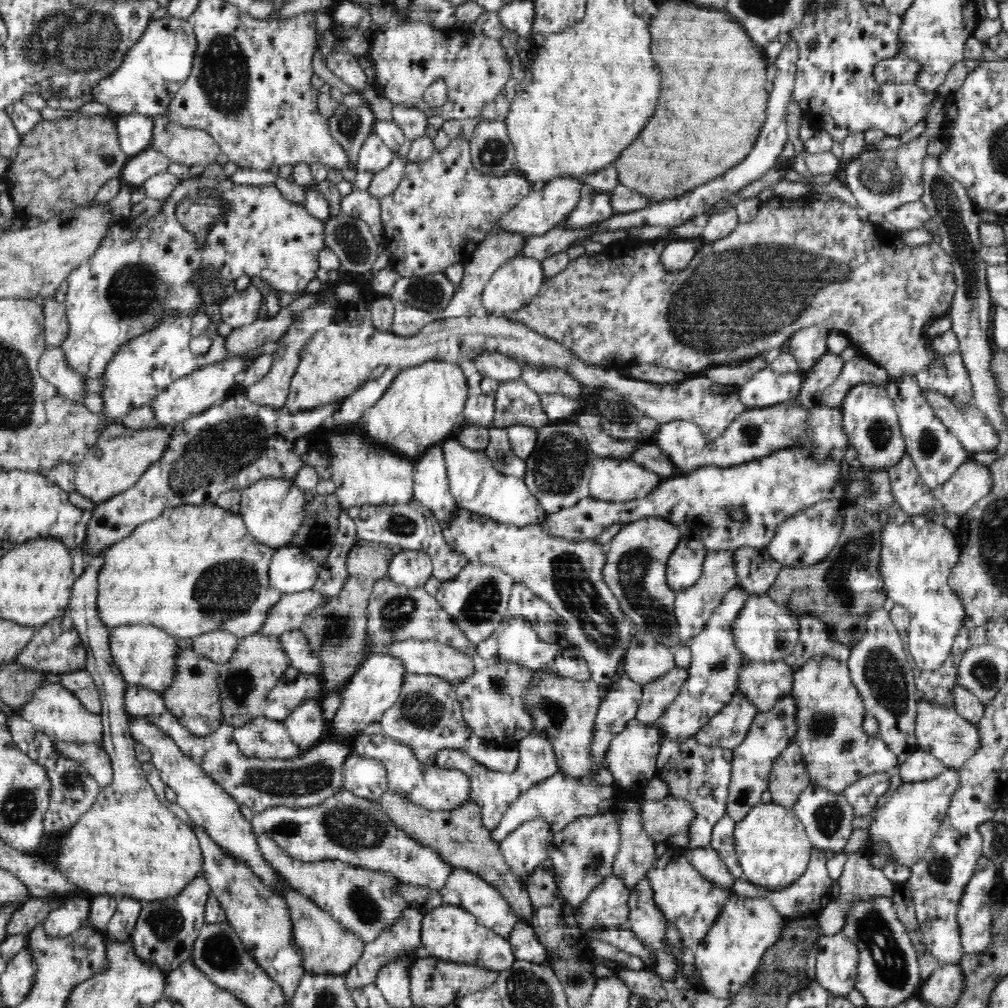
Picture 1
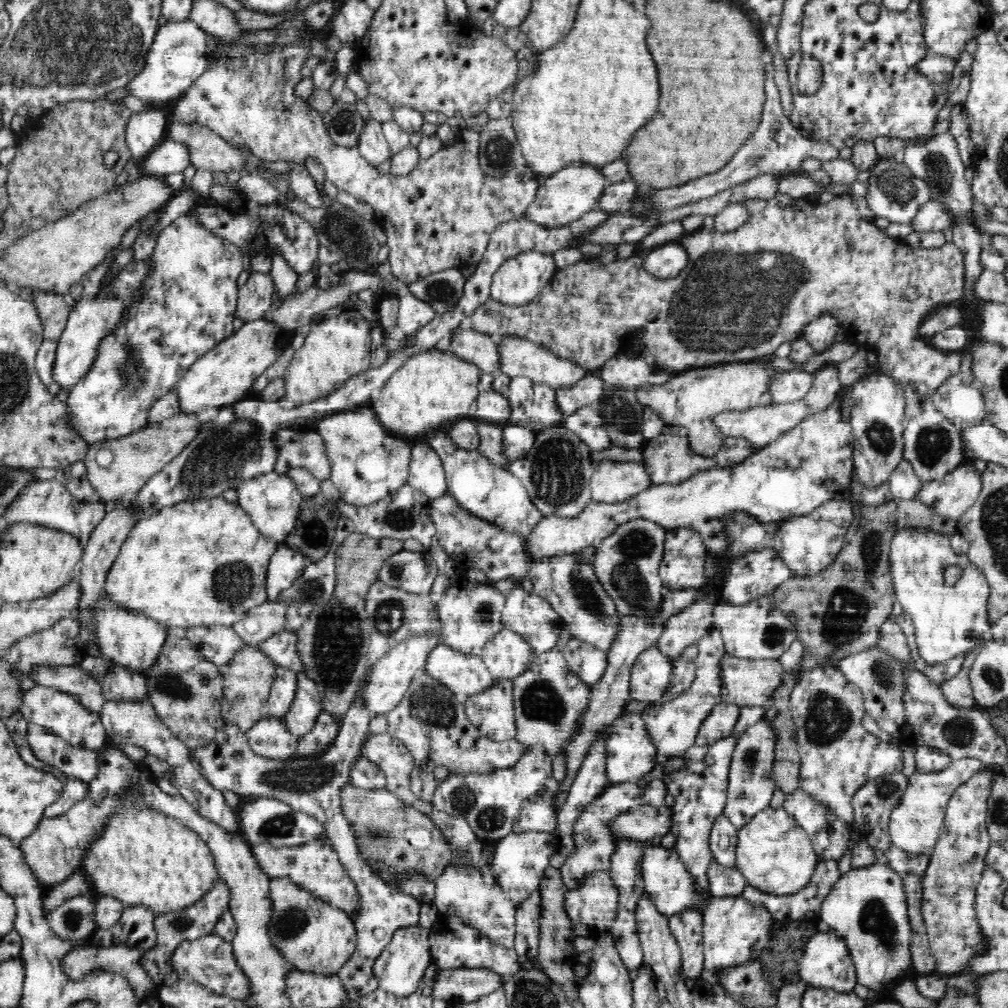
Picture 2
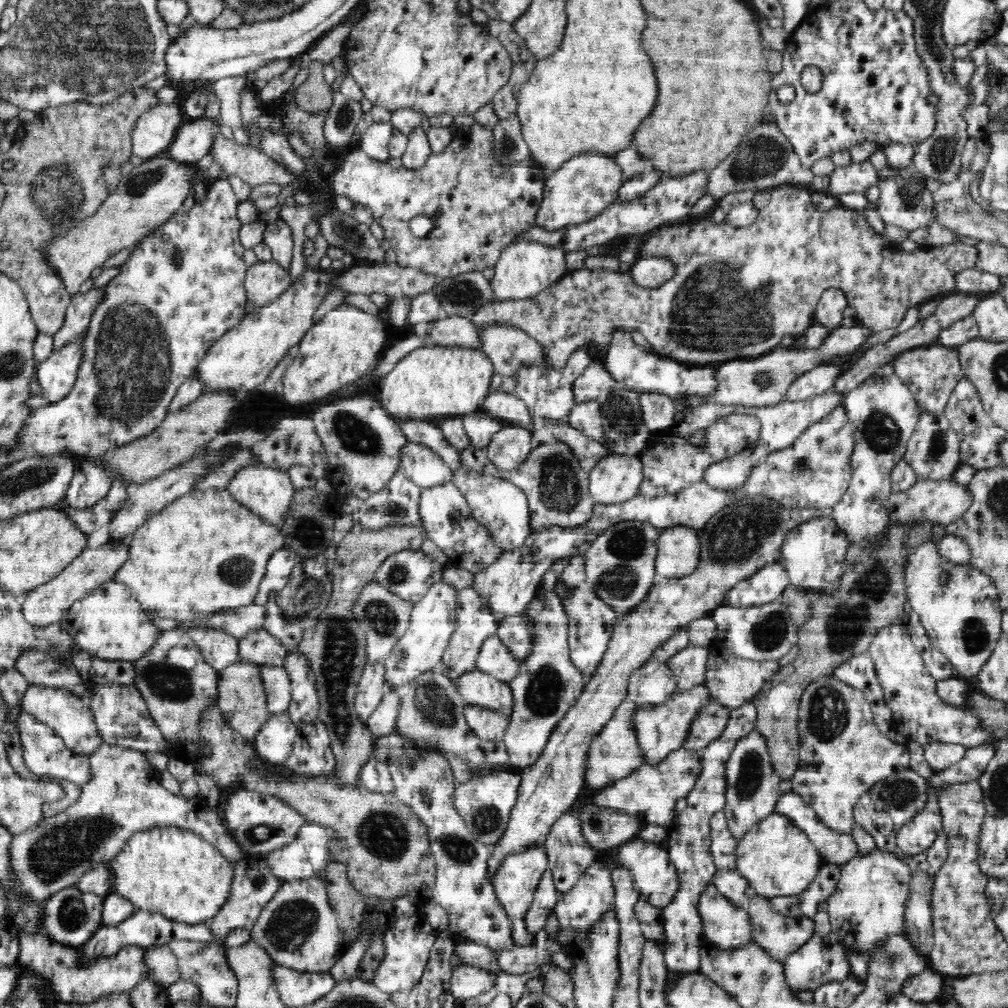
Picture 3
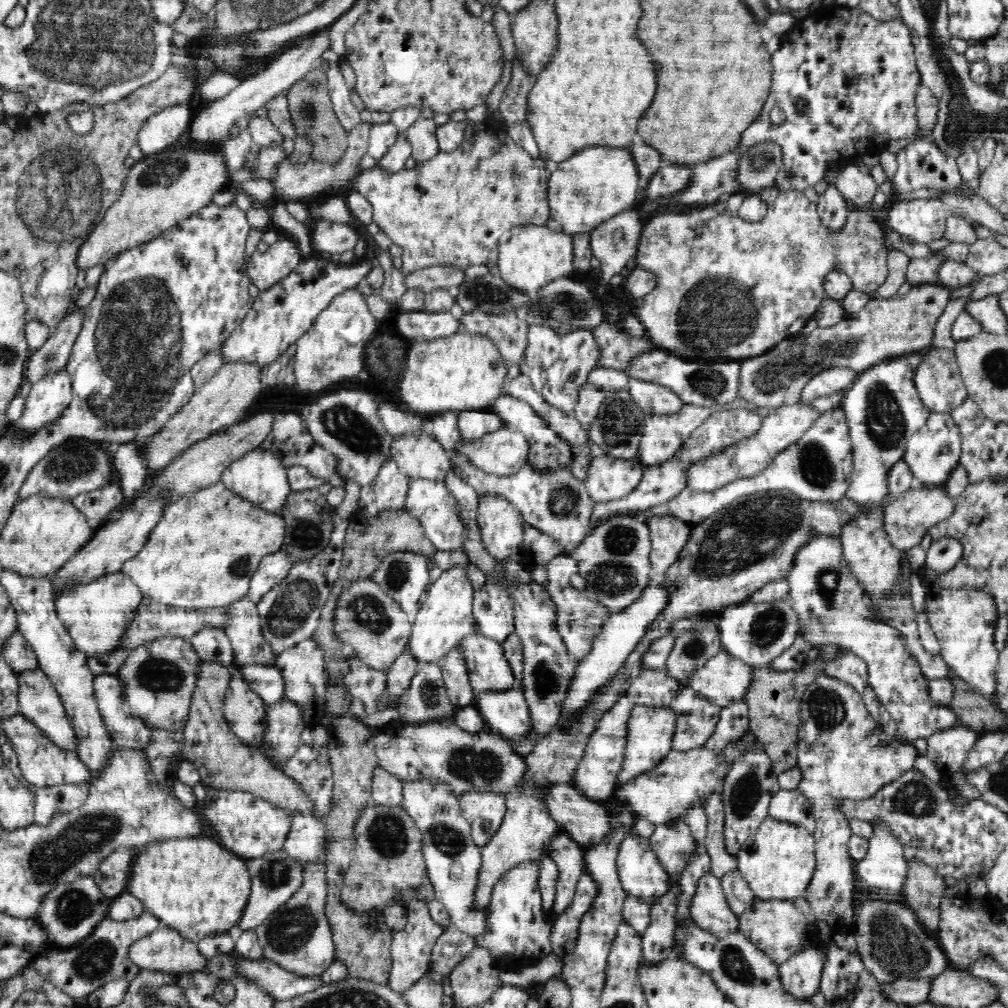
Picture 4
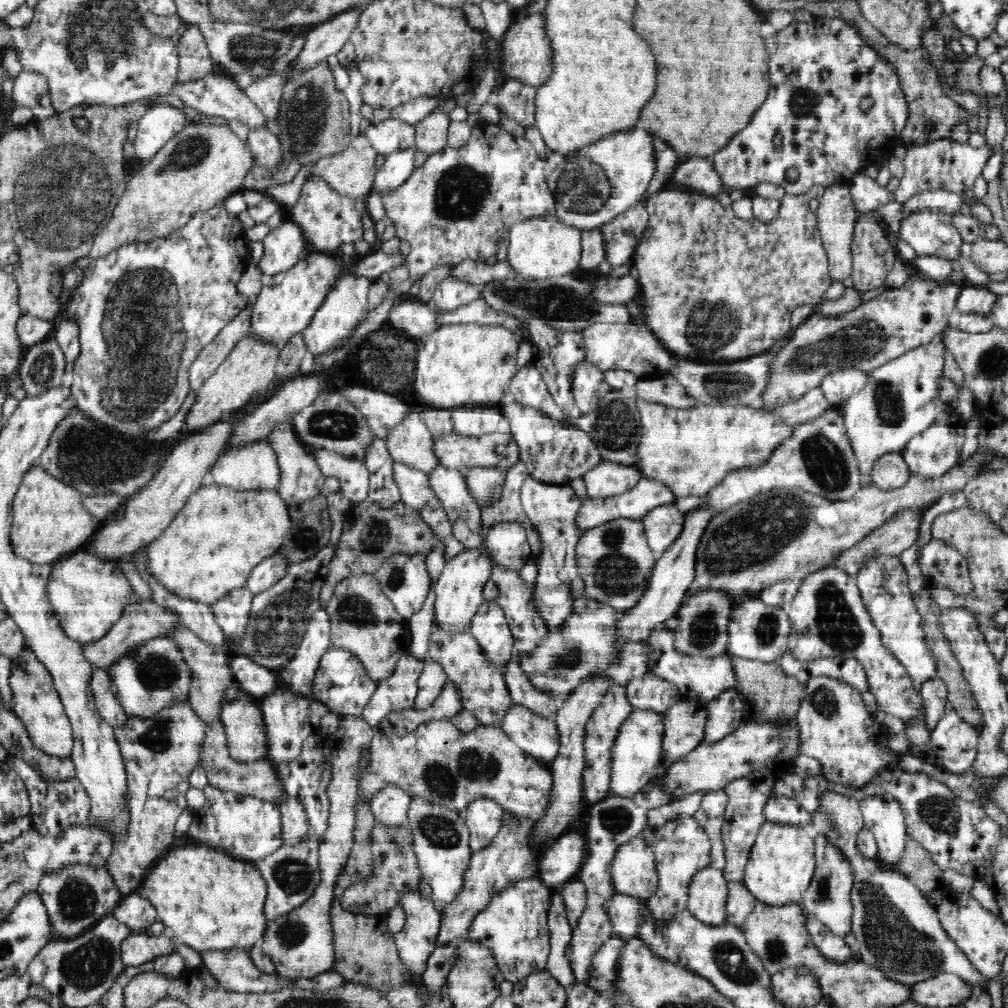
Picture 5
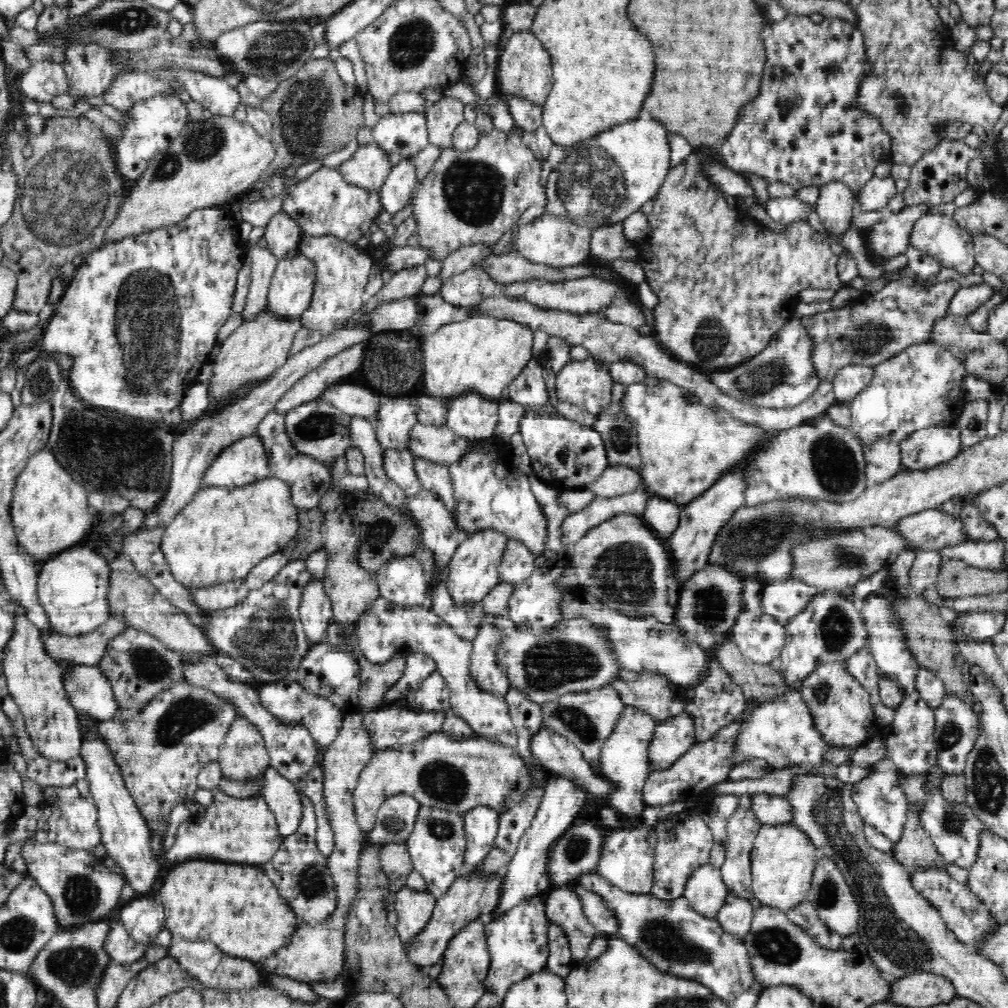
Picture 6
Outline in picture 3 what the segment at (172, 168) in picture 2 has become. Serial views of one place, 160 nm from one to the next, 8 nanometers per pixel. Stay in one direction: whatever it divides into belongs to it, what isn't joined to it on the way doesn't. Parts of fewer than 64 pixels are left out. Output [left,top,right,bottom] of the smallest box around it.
[168,117,219,164]

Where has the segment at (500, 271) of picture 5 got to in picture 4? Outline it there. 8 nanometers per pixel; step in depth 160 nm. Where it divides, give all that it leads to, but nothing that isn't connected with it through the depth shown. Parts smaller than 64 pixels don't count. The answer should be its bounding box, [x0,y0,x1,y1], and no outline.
[402,265,464,292]

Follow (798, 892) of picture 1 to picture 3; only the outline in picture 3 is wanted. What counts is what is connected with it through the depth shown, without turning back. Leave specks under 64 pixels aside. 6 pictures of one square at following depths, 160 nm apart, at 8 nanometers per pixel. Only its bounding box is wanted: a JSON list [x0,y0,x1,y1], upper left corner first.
[772,862,841,919]

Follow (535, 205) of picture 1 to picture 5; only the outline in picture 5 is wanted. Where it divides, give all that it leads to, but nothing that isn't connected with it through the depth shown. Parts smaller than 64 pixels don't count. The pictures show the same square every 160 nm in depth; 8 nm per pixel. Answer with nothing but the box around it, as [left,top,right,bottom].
[547,126,655,232]

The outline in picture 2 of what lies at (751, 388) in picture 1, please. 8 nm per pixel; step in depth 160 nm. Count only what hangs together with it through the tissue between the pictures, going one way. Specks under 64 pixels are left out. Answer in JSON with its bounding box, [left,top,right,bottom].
[770,371,813,403]

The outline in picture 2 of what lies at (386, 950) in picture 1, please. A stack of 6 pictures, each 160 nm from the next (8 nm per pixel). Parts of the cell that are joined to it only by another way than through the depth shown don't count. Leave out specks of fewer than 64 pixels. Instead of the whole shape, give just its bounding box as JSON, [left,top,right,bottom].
[189,667,421,997]

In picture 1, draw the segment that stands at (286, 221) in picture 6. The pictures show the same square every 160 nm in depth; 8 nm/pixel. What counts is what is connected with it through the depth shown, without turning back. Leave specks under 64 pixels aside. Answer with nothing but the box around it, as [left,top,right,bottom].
[221,281,264,329]

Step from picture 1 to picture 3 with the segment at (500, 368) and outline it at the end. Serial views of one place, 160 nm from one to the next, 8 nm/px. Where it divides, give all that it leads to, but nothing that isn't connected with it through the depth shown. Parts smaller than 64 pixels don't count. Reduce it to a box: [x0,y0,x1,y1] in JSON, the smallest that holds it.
[428,315,482,349]

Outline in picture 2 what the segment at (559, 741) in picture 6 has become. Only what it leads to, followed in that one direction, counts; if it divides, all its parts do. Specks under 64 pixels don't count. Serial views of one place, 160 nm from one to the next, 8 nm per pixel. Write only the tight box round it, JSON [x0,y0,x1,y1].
[425,642,495,699]

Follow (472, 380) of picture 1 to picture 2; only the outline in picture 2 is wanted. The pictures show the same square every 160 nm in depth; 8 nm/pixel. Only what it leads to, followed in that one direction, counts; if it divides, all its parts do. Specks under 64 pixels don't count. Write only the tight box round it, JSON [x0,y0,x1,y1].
[470,392,510,425]

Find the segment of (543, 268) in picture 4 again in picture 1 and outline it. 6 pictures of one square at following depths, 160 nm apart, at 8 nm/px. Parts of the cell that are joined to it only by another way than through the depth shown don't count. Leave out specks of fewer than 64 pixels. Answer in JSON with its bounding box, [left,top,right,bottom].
[481,256,546,316]

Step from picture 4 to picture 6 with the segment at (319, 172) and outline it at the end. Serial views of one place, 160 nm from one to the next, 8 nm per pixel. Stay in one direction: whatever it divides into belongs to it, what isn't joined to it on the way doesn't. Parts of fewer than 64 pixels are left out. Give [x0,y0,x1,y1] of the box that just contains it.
[337,141,392,191]

